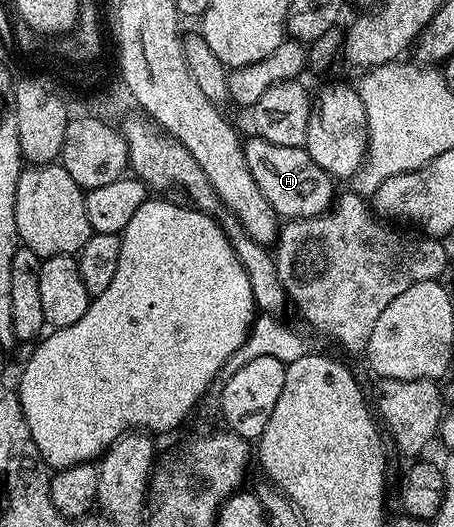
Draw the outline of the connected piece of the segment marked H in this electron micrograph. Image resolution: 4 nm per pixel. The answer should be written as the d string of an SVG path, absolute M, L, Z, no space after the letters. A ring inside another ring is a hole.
M256 135L250 136L250 138L250 141L246 140L243 145L247 168L251 171L251 179L255 179L255 183L259 183L259 191L263 191L263 199L267 199L267 203L271 203L278 218L314 217L327 212L335 200L335 192L333 193L335 181L327 171L323 171L323 167L319 167L319 163L315 163L315 159L311 159L311 155L306 149L302 146L276 146Z

